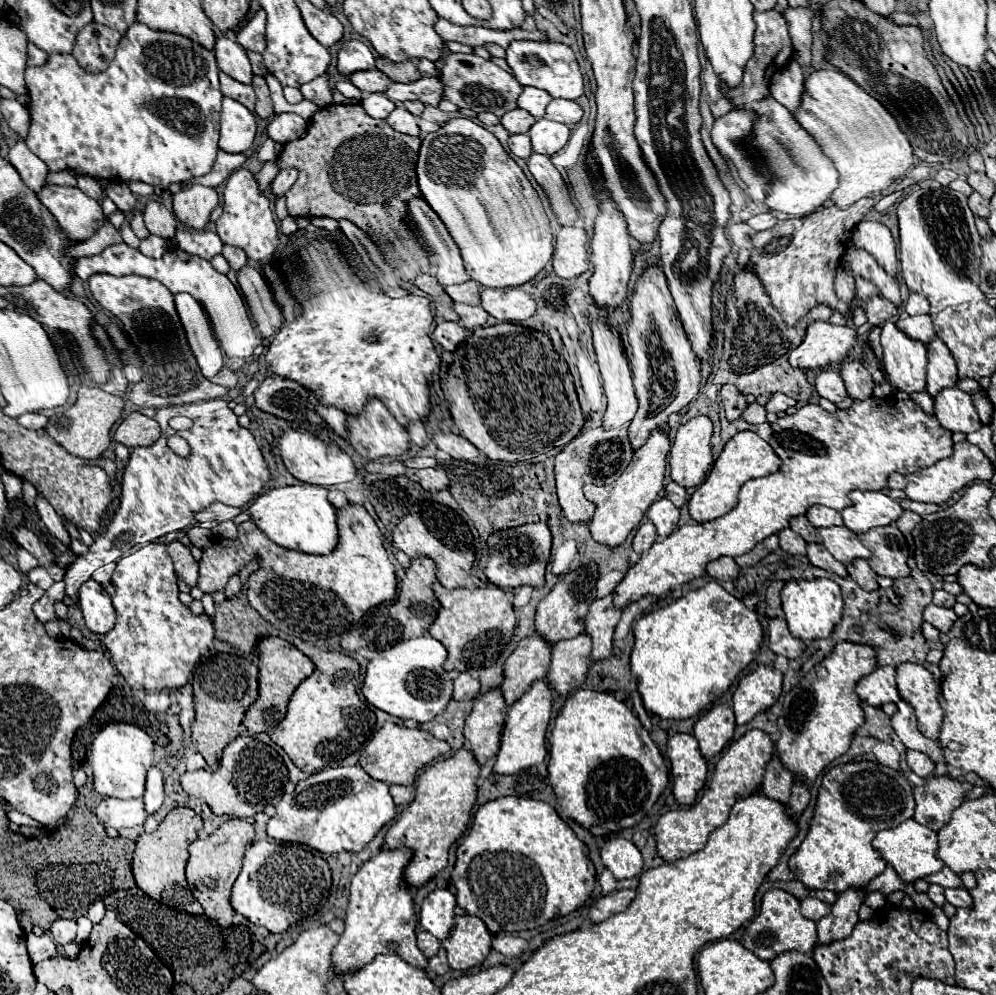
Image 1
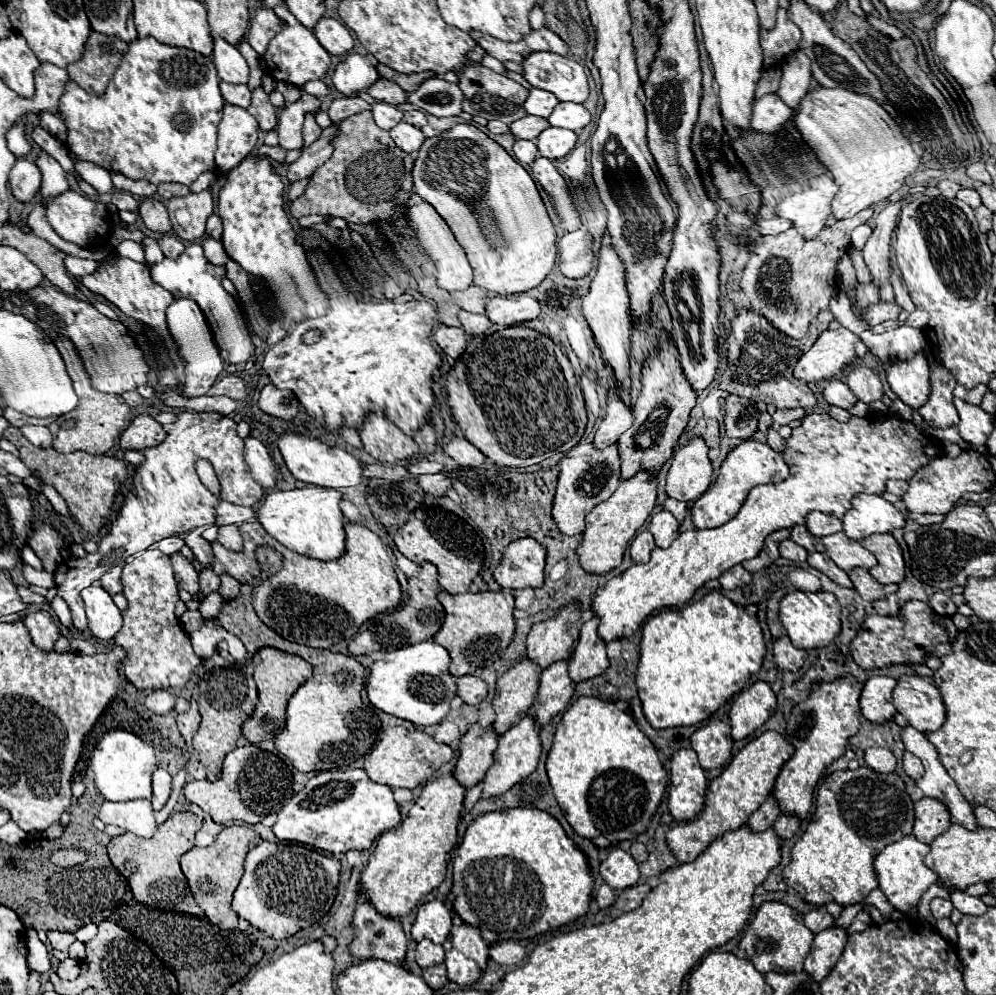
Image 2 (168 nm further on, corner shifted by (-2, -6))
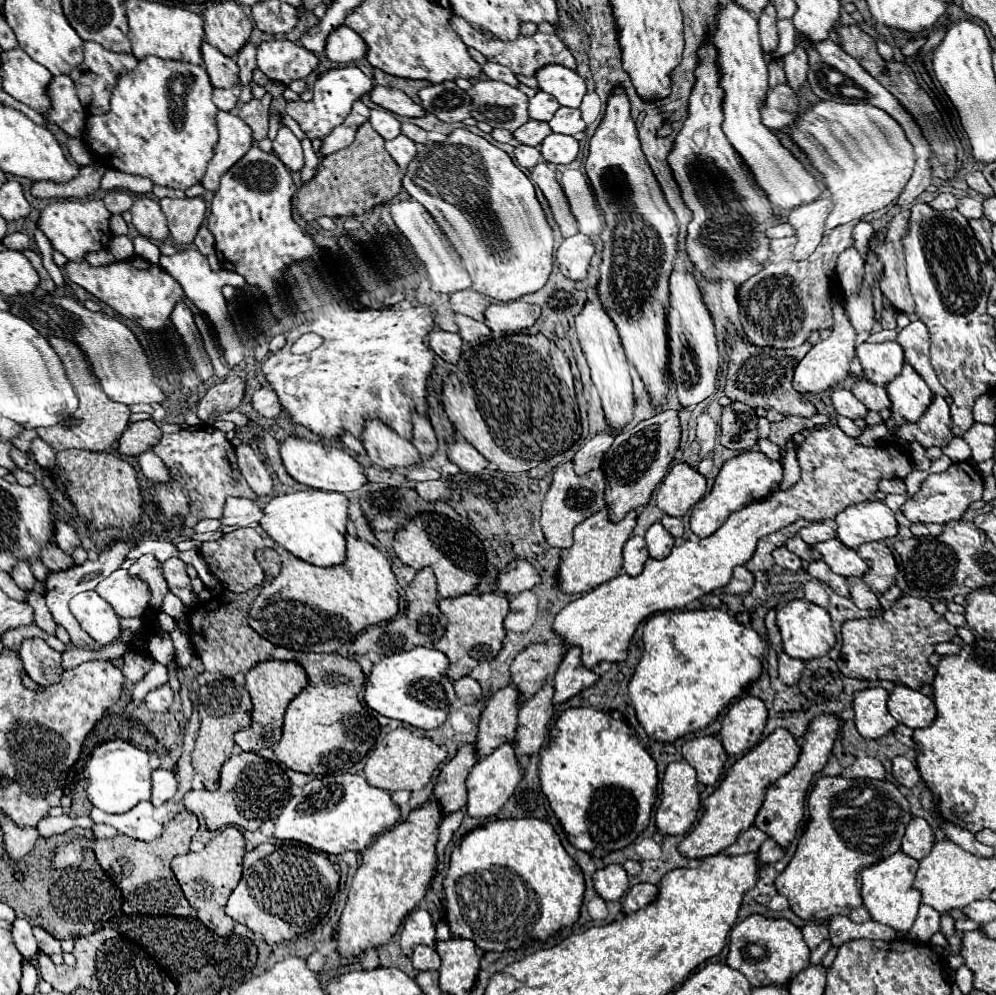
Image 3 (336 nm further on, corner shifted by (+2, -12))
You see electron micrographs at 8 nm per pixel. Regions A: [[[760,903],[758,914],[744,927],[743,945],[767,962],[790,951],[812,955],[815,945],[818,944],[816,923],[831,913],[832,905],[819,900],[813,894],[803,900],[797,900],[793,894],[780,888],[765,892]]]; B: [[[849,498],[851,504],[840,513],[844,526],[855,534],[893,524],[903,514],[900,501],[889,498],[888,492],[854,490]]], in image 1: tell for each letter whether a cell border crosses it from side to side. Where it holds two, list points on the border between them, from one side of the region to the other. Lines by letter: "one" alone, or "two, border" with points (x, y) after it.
A: two, border (800, 900), (799, 910), (815, 923)
B: one

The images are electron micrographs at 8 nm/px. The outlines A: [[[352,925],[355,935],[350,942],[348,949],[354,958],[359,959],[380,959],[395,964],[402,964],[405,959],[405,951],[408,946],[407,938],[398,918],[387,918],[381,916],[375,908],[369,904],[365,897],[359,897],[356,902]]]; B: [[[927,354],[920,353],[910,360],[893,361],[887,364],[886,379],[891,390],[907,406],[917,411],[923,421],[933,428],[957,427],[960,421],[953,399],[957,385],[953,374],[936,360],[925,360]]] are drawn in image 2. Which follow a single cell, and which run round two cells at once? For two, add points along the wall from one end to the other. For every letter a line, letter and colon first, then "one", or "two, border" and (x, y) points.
A: one
B: two, border (929, 361), (930, 394), (926, 401), (916, 410)

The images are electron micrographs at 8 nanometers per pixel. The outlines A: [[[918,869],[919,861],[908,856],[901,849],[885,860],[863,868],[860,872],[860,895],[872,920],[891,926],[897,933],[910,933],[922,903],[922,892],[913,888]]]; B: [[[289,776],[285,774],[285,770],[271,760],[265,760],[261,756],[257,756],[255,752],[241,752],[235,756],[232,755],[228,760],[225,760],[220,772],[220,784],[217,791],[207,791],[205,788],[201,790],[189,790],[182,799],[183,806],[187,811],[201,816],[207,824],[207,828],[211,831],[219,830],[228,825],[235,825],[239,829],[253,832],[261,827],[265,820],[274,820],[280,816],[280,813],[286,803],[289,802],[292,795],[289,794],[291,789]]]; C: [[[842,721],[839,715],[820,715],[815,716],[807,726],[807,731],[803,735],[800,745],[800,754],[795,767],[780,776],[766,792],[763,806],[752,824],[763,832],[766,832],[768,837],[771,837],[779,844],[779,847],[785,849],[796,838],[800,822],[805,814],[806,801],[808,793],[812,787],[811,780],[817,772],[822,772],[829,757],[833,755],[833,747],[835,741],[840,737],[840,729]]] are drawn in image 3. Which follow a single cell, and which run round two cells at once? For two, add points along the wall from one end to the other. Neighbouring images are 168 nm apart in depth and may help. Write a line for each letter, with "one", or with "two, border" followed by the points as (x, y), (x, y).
A: one
B: one
C: one

